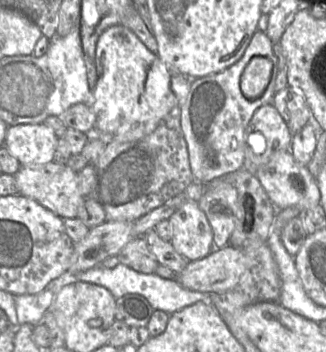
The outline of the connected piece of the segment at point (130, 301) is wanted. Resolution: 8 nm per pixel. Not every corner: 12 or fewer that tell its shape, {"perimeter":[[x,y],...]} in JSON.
{"perimeter":[[139,294],[116,299],[115,320],[146,327],[153,312]]}

